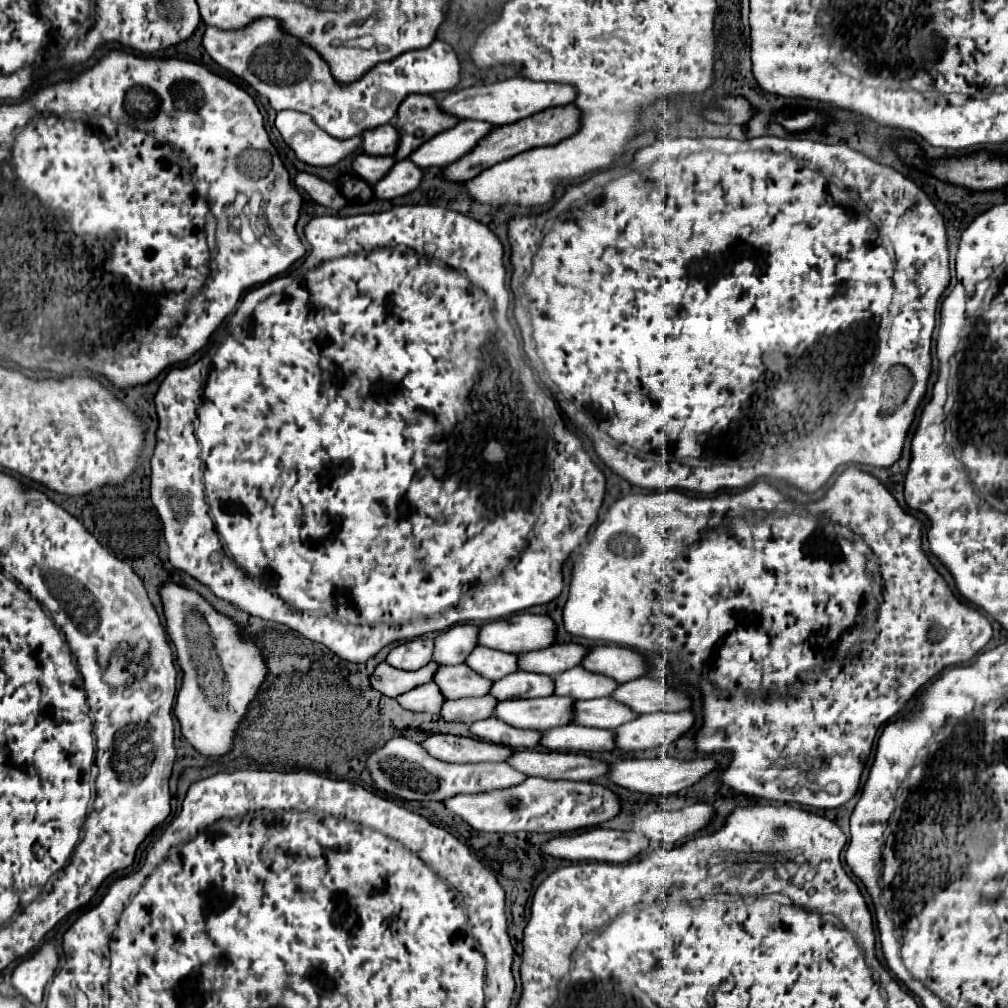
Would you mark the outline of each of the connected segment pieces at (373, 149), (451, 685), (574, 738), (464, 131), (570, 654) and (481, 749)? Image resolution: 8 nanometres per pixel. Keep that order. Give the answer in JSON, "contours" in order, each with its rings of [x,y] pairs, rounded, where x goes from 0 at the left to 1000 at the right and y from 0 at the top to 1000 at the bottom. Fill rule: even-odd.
{"contours":[[[[379,124],[359,134],[359,148],[365,154],[391,154],[395,148],[395,130],[391,124]]],[[[464,660],[437,662],[431,670],[431,678],[437,682],[442,693],[458,693],[458,691],[478,691],[486,688],[486,680],[490,676],[482,672],[474,672]]],[[[569,717],[540,725],[538,741],[548,745],[569,745],[569,747],[597,747],[611,743],[607,725],[577,721]]],[[[456,120],[452,126],[435,132],[419,146],[415,146],[405,158],[415,166],[442,166],[456,156],[460,156],[466,146],[470,146],[482,132],[486,132],[490,124],[482,124],[480,120]]],[[[563,638],[563,640],[548,640],[536,646],[526,646],[514,650],[516,664],[520,666],[530,666],[530,668],[540,668],[540,670],[554,670],[560,668],[562,664],[567,664],[577,658],[577,652],[585,644],[573,638]]],[[[431,729],[425,731],[419,741],[433,753],[442,757],[498,757],[504,755],[510,745],[498,739],[482,737],[468,731],[454,731],[454,729]]]]}

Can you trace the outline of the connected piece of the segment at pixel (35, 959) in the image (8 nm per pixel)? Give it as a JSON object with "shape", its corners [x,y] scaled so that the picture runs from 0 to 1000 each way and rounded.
{"shape":[[[46,934],[32,949],[24,951],[12,965],[12,977],[24,991],[38,997],[44,987],[44,979],[58,959],[58,941],[54,934]]]}

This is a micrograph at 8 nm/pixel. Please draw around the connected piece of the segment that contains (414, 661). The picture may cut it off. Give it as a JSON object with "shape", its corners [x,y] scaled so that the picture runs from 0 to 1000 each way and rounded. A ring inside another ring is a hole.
{"shape":[[[415,632],[407,634],[393,644],[387,646],[383,658],[387,658],[393,664],[401,666],[411,666],[429,656],[429,646],[431,646],[431,634],[429,632]]]}

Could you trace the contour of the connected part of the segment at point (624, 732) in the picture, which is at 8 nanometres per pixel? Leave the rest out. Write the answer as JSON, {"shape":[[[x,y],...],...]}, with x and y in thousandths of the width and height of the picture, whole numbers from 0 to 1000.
{"shape":[[[687,705],[675,707],[643,707],[621,719],[611,727],[611,739],[619,745],[637,745],[655,739],[665,739],[685,725],[688,719]]]}

